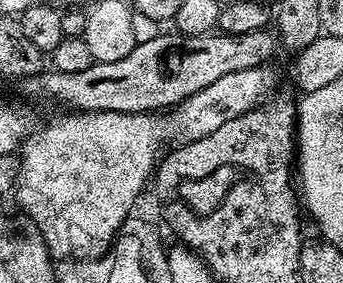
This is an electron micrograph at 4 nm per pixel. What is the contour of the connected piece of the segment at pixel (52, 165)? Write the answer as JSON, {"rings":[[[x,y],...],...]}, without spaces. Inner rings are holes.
{"rings":[[[265,64],[257,68],[245,68],[245,72],[229,72],[229,76],[213,80],[209,88],[193,92],[193,96],[189,96],[177,106],[170,107],[166,112],[150,114],[122,114],[108,110],[71,112],[68,113],[68,118],[59,118],[56,122],[41,127],[40,130],[32,129],[17,151],[17,159],[19,158],[17,178],[25,188],[33,185],[34,190],[42,190],[57,204],[59,230],[45,230],[51,242],[49,246],[53,246],[49,251],[52,259],[60,262],[99,258],[106,254],[117,236],[117,231],[132,213],[131,205],[138,200],[147,178],[149,182],[154,175],[157,163],[164,153],[163,146],[174,148],[189,144],[193,140],[201,140],[201,136],[217,132],[217,128],[225,124],[225,120],[233,120],[233,116],[241,116],[249,110],[254,110],[264,100],[270,99],[273,94],[271,89],[275,86],[275,74],[271,68]]]}

